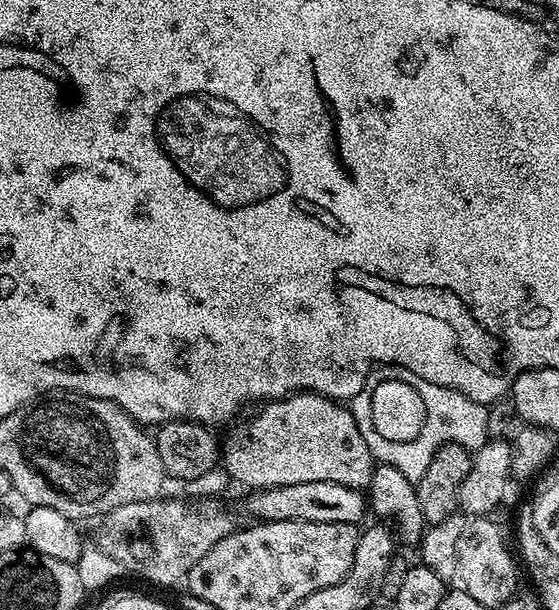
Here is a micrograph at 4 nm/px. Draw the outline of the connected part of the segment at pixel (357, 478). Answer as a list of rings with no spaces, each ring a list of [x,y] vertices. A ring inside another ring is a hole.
[[[305,391],[292,393],[289,397],[279,397],[277,401],[265,401],[257,409],[260,410],[253,417],[248,417],[245,421],[237,420],[231,426],[233,429],[222,437],[222,469],[224,465],[225,471],[234,480],[249,485],[247,488],[252,491],[315,481],[346,483],[346,487],[367,490],[372,478],[374,458],[370,447],[366,447],[366,439],[362,439],[362,431],[347,404],[323,397],[320,393]]]

